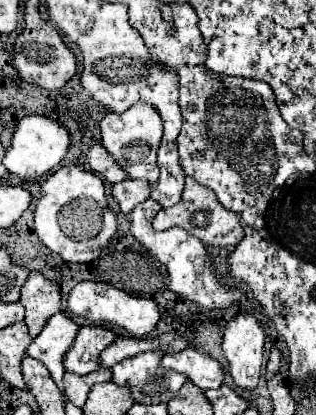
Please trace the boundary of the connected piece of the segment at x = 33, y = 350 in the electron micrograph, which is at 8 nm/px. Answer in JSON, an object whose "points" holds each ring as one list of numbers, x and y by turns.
{"points":[[64,312,54,314,54,318,50,318,46,328,32,340,28,348,28,354,32,358,46,364,58,388,62,388,62,376,66,372,64,370,66,350,72,348,78,330,80,326,72,318,68,318]]}

